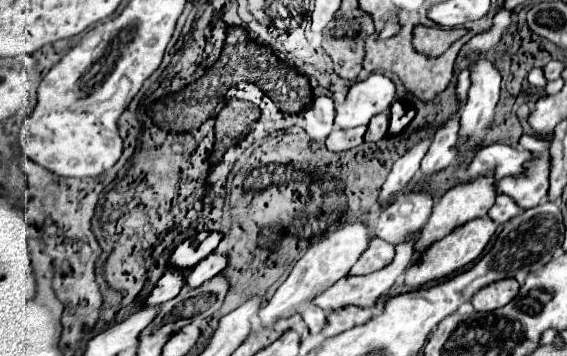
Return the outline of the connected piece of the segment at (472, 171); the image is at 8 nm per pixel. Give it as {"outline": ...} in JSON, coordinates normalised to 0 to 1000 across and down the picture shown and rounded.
{"outline":[[[859,407],[838,424],[824,486],[827,497],[848,497],[859,486],[873,486],[873,503],[894,497],[894,492],[915,492],[922,480],[926,452],[933,452],[940,430],[915,424],[898,407]]]}

